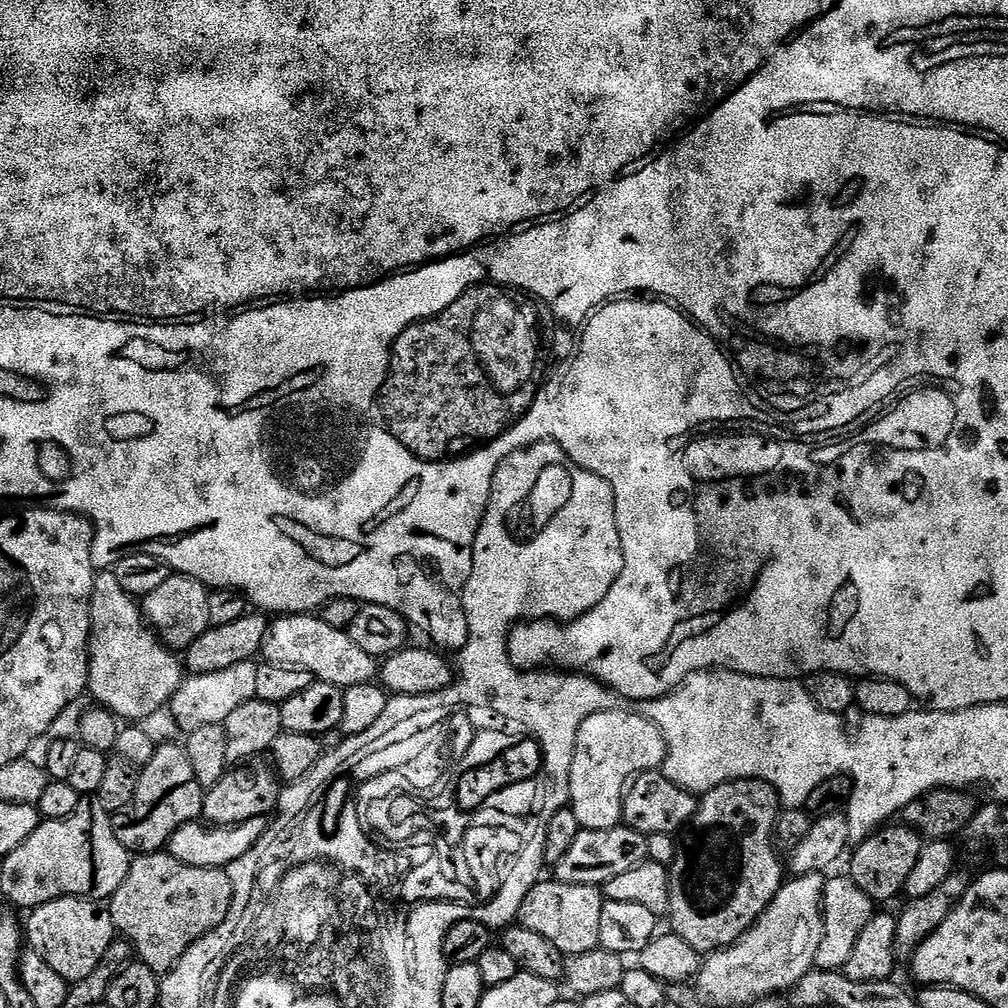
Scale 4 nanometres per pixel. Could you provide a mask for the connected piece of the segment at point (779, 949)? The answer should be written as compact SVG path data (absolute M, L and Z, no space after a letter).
M818 872L789 879L779 890L770 906L756 919L752 929L731 944L713 952L701 963L698 988L716 1004L752 1004L756 996L772 996L775 992L787 993L799 984L806 973L813 971L818 954L818 945L822 943L824 933L824 881Z

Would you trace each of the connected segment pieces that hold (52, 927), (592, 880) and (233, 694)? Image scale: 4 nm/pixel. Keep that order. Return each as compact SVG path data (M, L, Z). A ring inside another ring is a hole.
M67 896L40 904L27 913L26 944L37 952L62 978L75 982L86 978L102 962L102 954L117 939L118 933L112 915L103 903L82 896Z
M617 826L606 830L590 830L585 828L574 838L570 850L562 854L562 858L554 865L555 879L563 884L594 884L602 886L610 882L610 878L618 878L618 874L626 874L626 870L634 870L634 866L648 859L648 837L627 826Z
M250 659L246 662L238 662L238 666L229 666L226 670L214 670L214 674L189 675L180 681L178 690L170 701L170 708L166 706L159 708L140 720L138 726L159 746L177 743L182 733L187 734L198 730L198 726L224 725L226 718L230 718L230 714L234 714L238 706L256 699L258 675L256 665L257 661ZM171 708L172 713L169 711Z

